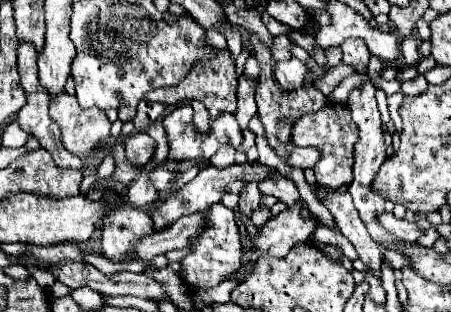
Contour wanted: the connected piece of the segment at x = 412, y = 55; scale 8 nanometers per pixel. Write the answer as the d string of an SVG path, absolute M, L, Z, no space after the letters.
M411 35L405 37L400 45L400 50L406 65L415 66L421 60L419 47L416 39Z

